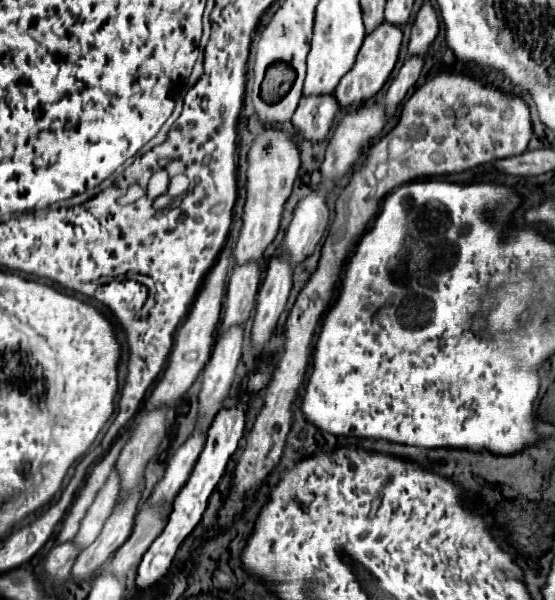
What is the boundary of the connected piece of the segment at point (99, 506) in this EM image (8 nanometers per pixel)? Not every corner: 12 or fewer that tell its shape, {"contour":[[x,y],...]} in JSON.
{"contour":[[120,472],[108,476],[88,508],[74,542],[96,540],[120,494]]}

